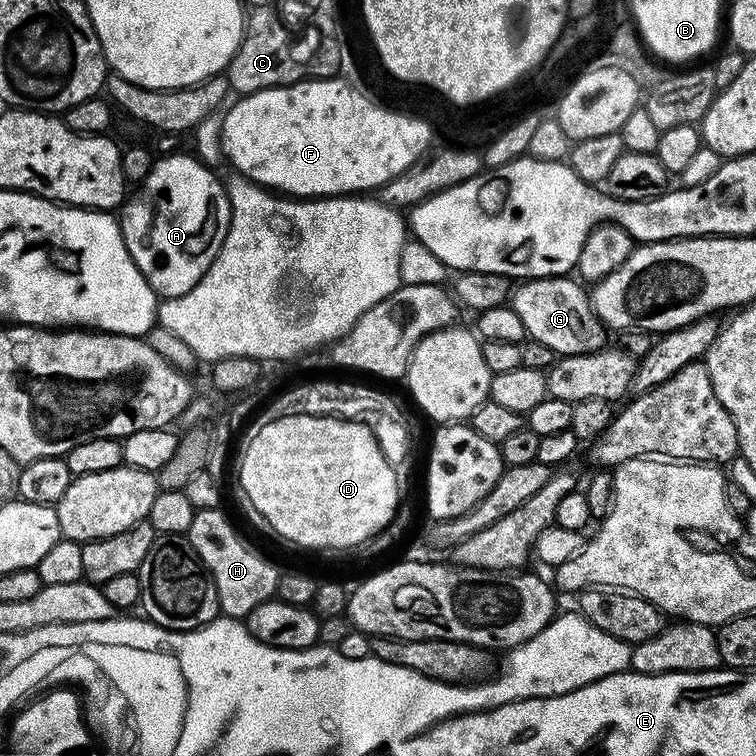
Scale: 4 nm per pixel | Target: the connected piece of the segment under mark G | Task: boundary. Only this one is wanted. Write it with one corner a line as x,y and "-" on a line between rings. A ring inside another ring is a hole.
547,276
546,278
517,283
511,289
510,306
514,310
514,314
518,314
518,318
522,318
525,337
529,341
532,339
534,343
541,344
542,347
556,352
557,357
596,352
609,343
609,329
601,324
596,317
596,313
593,312
589,293
587,291
583,292
579,288
581,285
575,279
573,280
568,276

